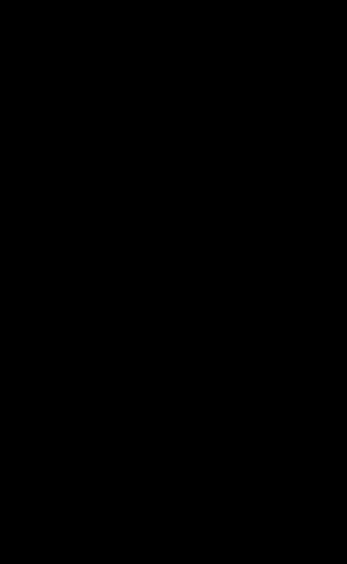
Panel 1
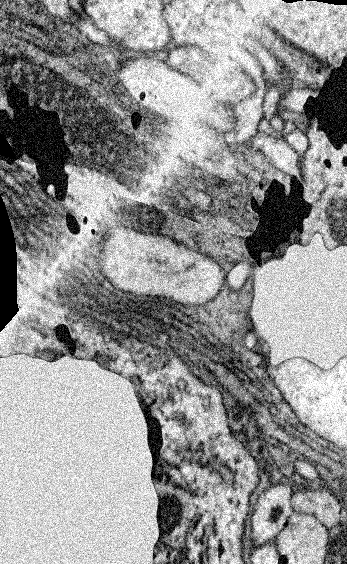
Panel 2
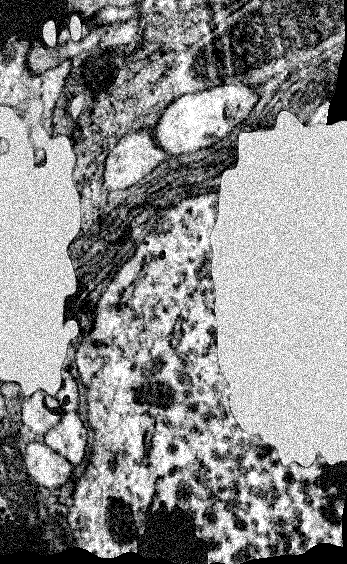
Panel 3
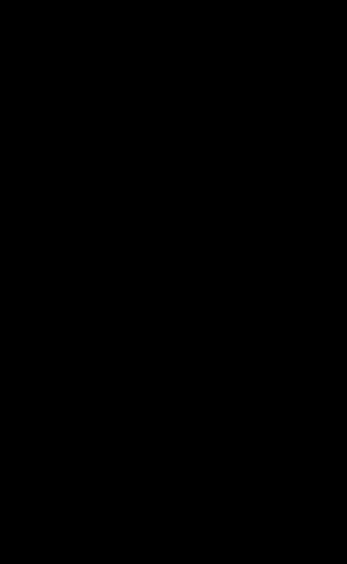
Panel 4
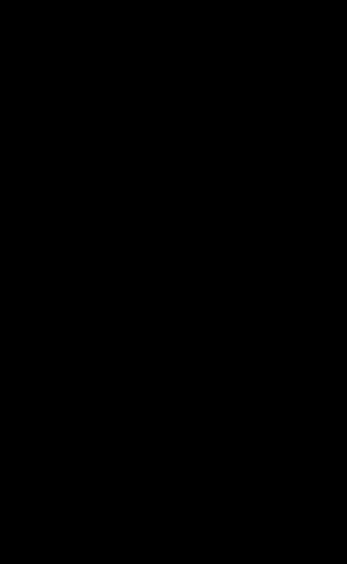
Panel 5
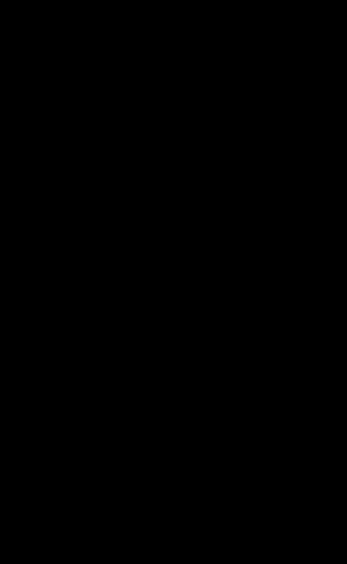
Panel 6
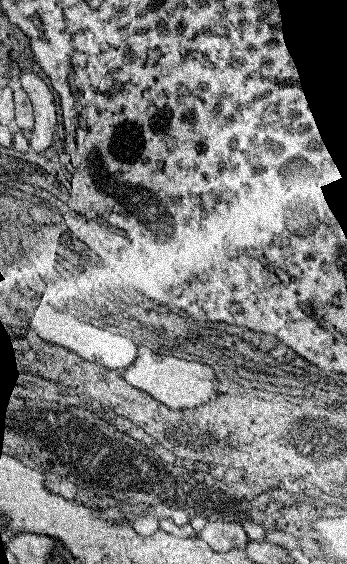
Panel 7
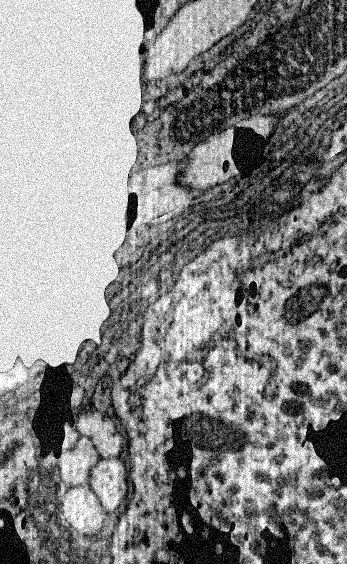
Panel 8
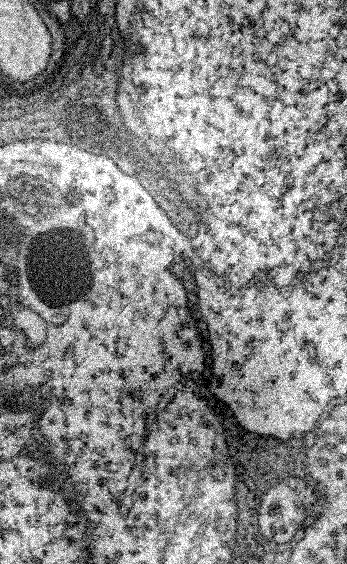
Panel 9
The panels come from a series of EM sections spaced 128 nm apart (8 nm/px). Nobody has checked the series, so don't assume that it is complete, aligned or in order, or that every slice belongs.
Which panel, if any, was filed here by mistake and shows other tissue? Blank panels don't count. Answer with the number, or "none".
9

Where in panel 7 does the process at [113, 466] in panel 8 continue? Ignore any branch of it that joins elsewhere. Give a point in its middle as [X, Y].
[45, 114]

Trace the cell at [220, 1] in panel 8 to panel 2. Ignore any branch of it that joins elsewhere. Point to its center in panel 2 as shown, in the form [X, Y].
[172, 96]

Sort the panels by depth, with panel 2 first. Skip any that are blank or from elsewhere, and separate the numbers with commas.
2, 8, 3, 7

